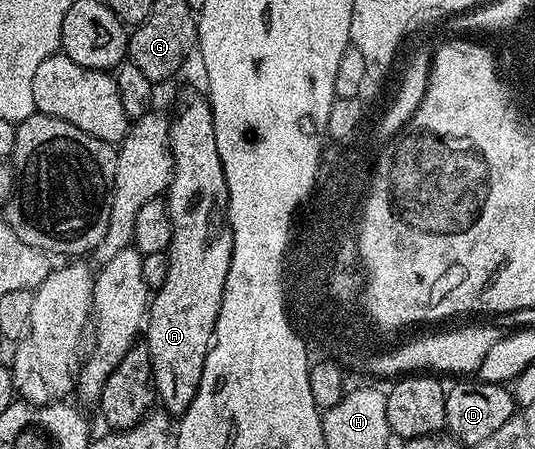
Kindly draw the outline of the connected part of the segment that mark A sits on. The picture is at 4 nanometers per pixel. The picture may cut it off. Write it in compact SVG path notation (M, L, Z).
M188 91L176 103L176 112L171 112L171 122L168 124L168 148L172 150L172 180L168 182L168 190L166 192L166 202L168 205L168 216L172 218L172 244L168 246L168 268L166 269L166 281L151 296L150 306L146 319L146 346L150 353L150 361L152 362L152 385L156 393L159 406L167 411L172 417L179 417L186 413L186 409L190 409L190 401L194 401L194 397L200 388L202 381L202 369L206 365L206 357L208 349L212 345L212 337L216 334L216 318L220 312L222 305L222 297L224 296L224 286L226 285L226 277L228 270L232 264L232 226L228 223L228 186L226 185L226 173L222 169L222 157L218 157L218 141L214 137L214 125L212 124L212 106L208 104L207 98L203 94L200 95L196 91Z

